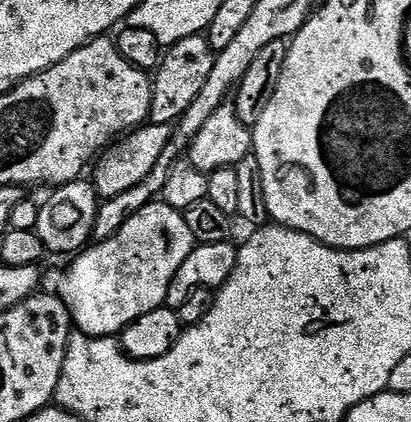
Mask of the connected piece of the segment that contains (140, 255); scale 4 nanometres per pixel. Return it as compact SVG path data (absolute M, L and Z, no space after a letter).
M161 202L144 206L129 216L112 238L91 243L73 257L74 265L67 270L66 281L60 289L73 327L83 336L117 337L129 324L136 322L136 318L144 318L144 314L152 314L152 310L163 307L168 286L172 286L172 278L176 278L176 270L184 266L184 258L192 254L194 247L192 230L188 230L188 222L179 209Z

